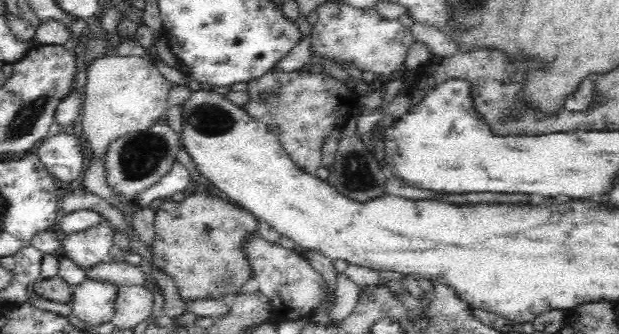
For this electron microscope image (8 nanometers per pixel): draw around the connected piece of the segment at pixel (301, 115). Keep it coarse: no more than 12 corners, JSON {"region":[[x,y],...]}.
{"region":[[324,71],[249,81],[247,112],[314,176],[358,105]]}

